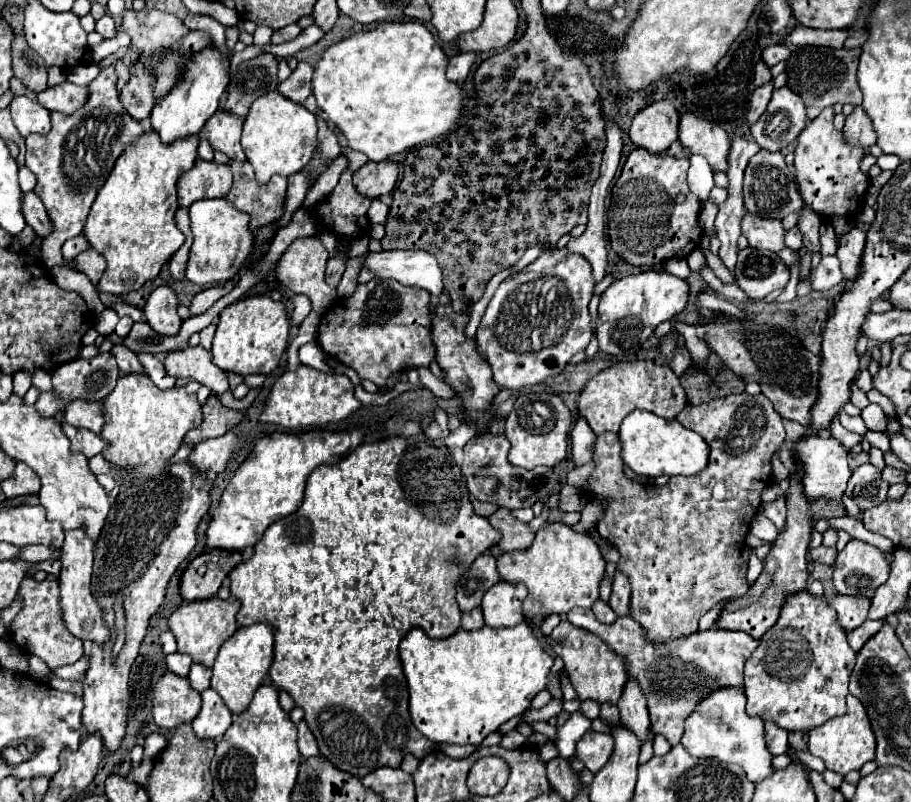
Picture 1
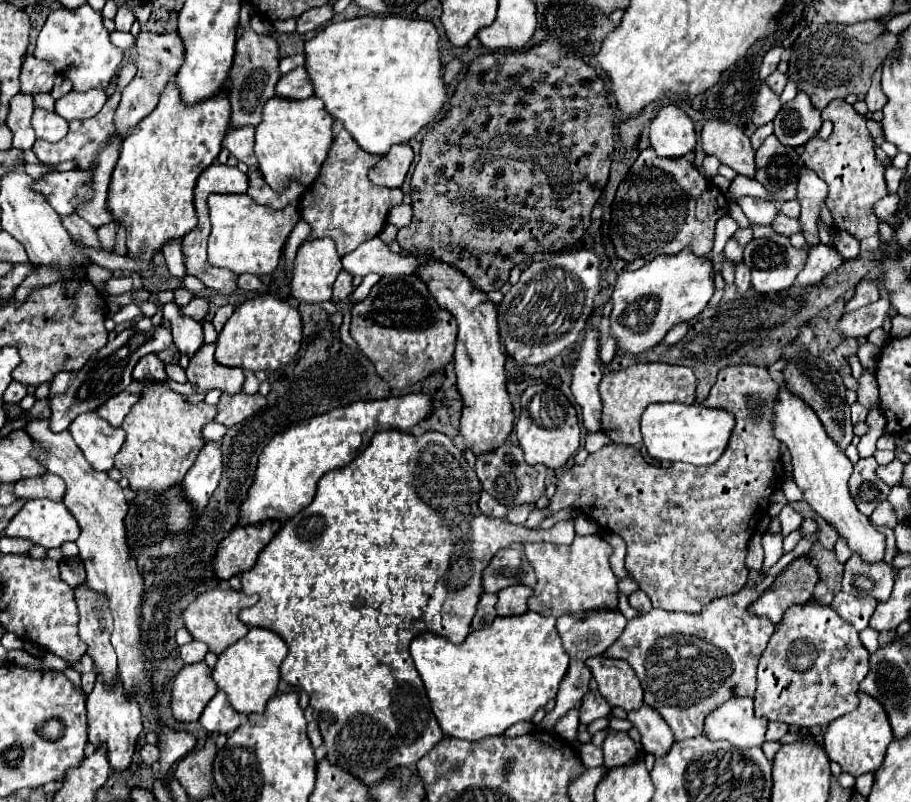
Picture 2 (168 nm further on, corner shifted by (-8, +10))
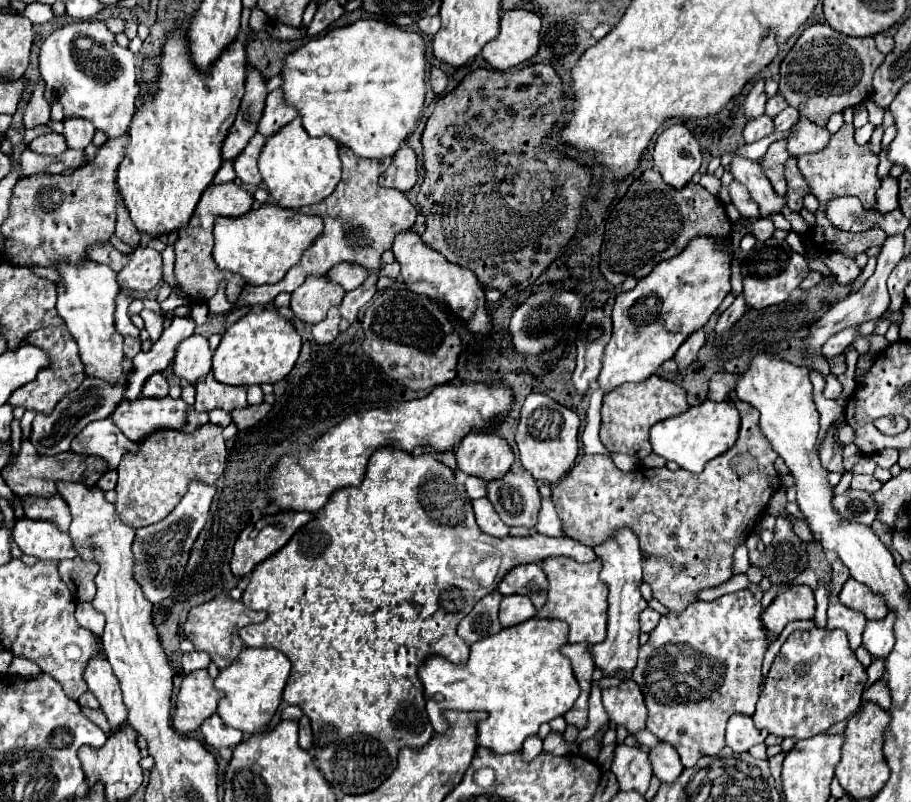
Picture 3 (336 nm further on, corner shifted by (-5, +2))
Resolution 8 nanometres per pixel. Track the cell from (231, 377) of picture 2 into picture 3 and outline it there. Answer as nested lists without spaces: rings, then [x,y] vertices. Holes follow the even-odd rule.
[[[208,374],[206,380],[196,384],[196,404],[194,408],[198,412],[210,412],[214,408],[220,408],[224,412],[232,412],[236,408],[246,408],[246,386],[226,386],[214,380],[212,374]]]

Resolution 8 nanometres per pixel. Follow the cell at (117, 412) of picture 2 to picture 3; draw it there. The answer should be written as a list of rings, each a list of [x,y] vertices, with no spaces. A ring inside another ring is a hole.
[[[166,396],[166,398],[138,398],[134,402],[122,400],[116,406],[112,420],[124,436],[128,436],[132,442],[138,442],[138,440],[144,440],[146,436],[150,436],[152,432],[158,432],[158,430],[164,430],[164,428],[172,428],[172,430],[180,430],[180,432],[194,432],[208,422],[208,414],[198,412],[198,418],[196,418],[194,406],[188,406],[182,398],[174,400],[174,398]],[[168,420],[172,424],[168,424]]]

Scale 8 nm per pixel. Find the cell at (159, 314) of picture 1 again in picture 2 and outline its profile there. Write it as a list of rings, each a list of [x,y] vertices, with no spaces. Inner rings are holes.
[[[167,302],[163,306],[163,320],[171,324],[173,342],[181,354],[193,356],[203,346],[203,328],[199,322],[183,316],[175,302]]]

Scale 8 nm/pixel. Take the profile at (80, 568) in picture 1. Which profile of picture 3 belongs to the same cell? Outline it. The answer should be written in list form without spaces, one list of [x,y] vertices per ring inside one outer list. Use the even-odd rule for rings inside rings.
[[[96,656],[88,662],[84,680],[88,682],[90,692],[98,698],[102,712],[108,718],[110,730],[118,730],[126,724],[126,708],[122,702],[122,692],[118,680],[104,656]]]

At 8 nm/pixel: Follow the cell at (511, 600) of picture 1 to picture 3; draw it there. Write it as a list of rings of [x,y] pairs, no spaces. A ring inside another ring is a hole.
[[[512,594],[512,596],[502,598],[502,604],[500,604],[500,622],[502,622],[502,626],[522,624],[524,620],[532,618],[534,614],[536,614],[536,608],[528,600],[528,596]]]

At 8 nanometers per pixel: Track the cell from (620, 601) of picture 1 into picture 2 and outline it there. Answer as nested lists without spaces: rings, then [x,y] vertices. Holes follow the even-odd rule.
[[[635,590],[633,594],[629,594],[629,604],[637,610],[637,612],[649,612],[651,610],[651,600],[645,592]]]

